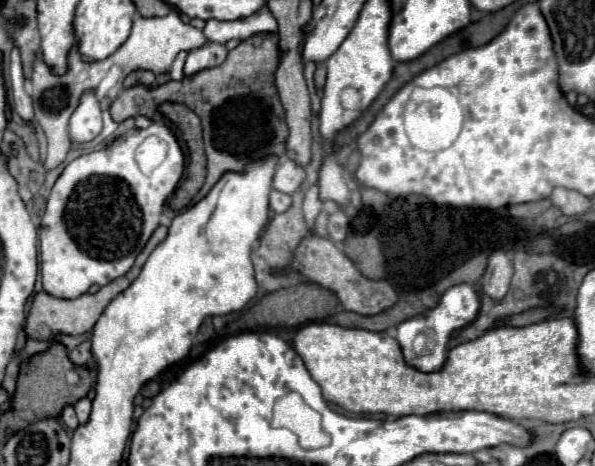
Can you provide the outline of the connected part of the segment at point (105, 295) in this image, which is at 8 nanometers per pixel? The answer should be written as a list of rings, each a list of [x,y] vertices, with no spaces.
[[[160,225],[160,227],[152,233],[152,237],[148,239],[148,243],[146,243],[146,247],[142,249],[142,253],[136,257],[132,269],[130,269],[126,275],[122,275],[120,279],[114,279],[112,283],[104,285],[104,287],[102,287],[98,293],[94,293],[94,295],[84,293],[84,295],[80,295],[78,299],[58,299],[58,297],[48,295],[46,291],[36,293],[34,299],[32,299],[32,307],[30,307],[28,319],[26,319],[26,337],[38,339],[38,325],[44,323],[44,321],[46,321],[46,325],[48,325],[56,335],[60,335],[60,333],[62,333],[62,335],[82,335],[82,333],[92,331],[92,327],[96,325],[96,321],[98,321],[98,317],[102,315],[102,311],[106,309],[106,305],[138,277],[138,273],[140,273],[144,261],[148,259],[148,255],[152,253],[152,249],[166,237],[166,233],[168,233],[168,227],[166,227],[166,225]]]

